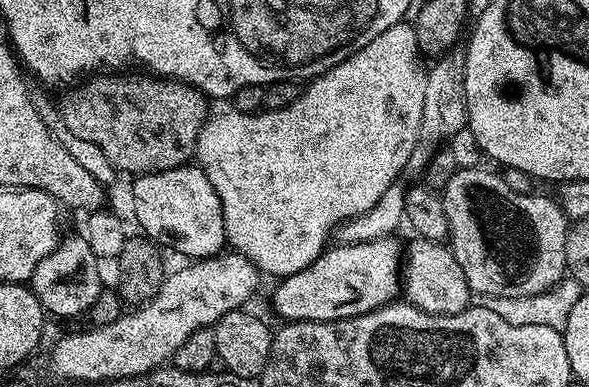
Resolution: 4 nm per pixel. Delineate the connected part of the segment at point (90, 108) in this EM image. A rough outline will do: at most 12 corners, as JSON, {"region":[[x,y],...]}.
{"region":[[97,73],[61,119],[129,177],[196,156],[210,100]]}

